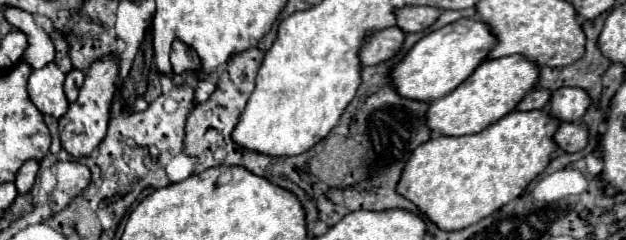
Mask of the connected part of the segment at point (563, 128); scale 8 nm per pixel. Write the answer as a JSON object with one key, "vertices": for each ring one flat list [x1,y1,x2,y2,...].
{"vertices":[[560,123,554,133,554,143,566,153,582,151,588,143,588,127,582,123]]}

